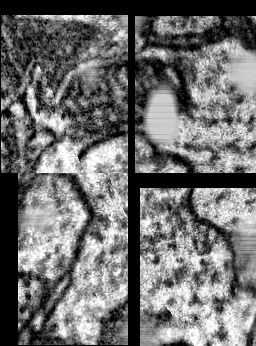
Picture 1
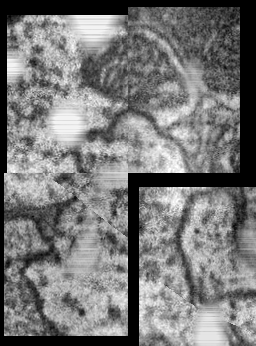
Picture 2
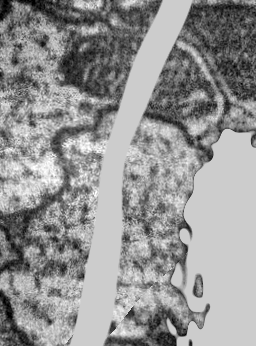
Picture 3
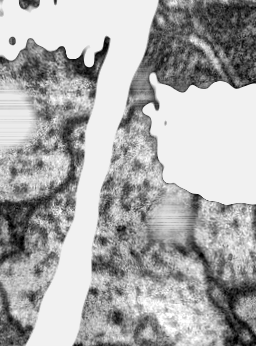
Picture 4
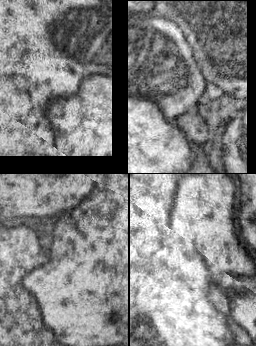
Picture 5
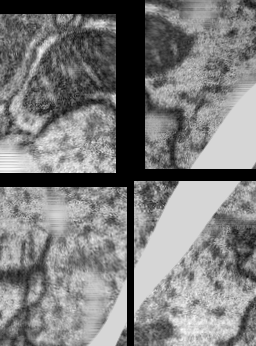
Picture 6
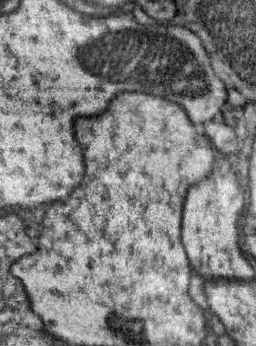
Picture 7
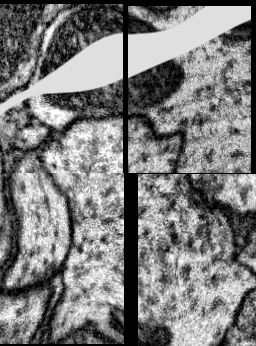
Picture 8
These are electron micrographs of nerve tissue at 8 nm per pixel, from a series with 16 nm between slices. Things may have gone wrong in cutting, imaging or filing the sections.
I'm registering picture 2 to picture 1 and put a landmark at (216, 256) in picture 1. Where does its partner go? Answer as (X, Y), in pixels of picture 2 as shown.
(72, 228)

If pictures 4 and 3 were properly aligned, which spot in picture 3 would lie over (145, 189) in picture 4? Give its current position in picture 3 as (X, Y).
(146, 200)

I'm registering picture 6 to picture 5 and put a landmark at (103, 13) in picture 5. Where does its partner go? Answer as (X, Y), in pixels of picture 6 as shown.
(79, 38)

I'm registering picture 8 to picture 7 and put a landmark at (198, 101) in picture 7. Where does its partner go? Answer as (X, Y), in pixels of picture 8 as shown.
(56, 110)

